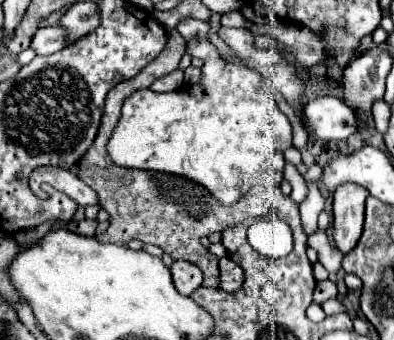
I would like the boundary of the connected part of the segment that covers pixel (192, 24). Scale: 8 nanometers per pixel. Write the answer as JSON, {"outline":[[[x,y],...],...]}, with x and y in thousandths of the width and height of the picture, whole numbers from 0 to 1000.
{"outline":[[[459,53],[459,65],[449,71],[449,94],[470,118],[485,118],[485,112],[520,112],[520,118],[530,118],[536,71],[515,65],[515,59],[500,59],[500,53]]]}

